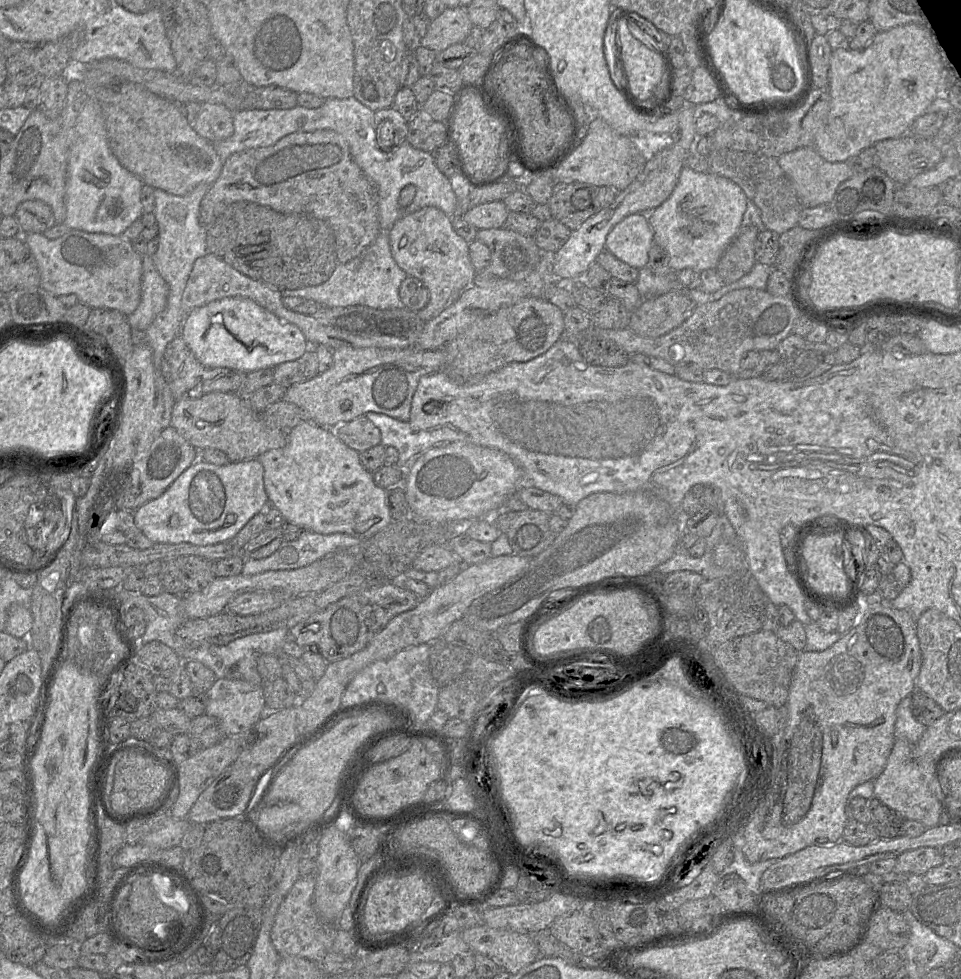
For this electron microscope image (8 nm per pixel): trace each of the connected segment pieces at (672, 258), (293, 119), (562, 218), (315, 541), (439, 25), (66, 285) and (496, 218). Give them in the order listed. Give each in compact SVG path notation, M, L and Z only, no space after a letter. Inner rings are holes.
M684 166L672 194L648 214L654 243L668 253L670 269L673 272L685 268L697 272L715 269L741 230L747 203L744 191L730 179Z
M355 97L326 99L322 106L315 109L296 106L291 109L239 110L234 112L233 124L234 133L229 138L213 142L213 147L222 162L234 153L273 145L294 132L327 129L343 136L354 161L376 188L379 224L382 232L389 231L402 216L424 207L436 207L451 217L460 213L460 203L452 190L450 179L437 167L433 153L416 149L407 140L394 150L381 149L375 129L375 112ZM408 185L416 187L416 195L412 203L402 209L399 205L399 197L403 188Z
M555 181L548 206L553 219L571 231L577 230L599 212L598 187L581 182Z
M303 531L294 541L283 541L269 557L244 561L242 575L305 567L335 551L357 546L360 539L349 534Z
M465 7L446 8L430 22L422 46L440 53L452 45L464 43L473 27Z
M70 230L57 239L48 239L43 233L22 234L23 240L33 255L40 272L40 287L56 297L75 294L79 303L91 309L117 310L126 316L131 315L141 299L142 255L134 251L131 241L122 235L88 233Z
M493 201L462 210L461 217L477 230L494 229L504 227L509 213L504 201Z

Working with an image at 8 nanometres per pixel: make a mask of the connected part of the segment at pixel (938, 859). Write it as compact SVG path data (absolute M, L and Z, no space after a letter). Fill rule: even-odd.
M919 847L902 852L896 857L894 873L912 873L923 876L929 869L943 864L940 850Z

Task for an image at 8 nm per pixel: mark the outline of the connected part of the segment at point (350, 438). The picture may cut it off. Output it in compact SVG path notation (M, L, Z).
M362 415L334 429L337 437L357 452L366 451L381 442L379 429Z

